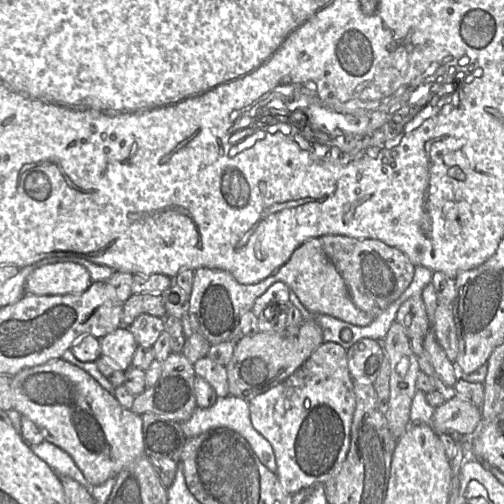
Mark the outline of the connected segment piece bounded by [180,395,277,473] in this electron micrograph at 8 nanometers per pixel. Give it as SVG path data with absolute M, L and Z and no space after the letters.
M236 396L217 397L209 408L195 408L191 417L181 424L186 438L198 436L218 427L229 428L242 436L253 452L272 473L276 473L275 454L270 442L253 426L250 420L249 402Z

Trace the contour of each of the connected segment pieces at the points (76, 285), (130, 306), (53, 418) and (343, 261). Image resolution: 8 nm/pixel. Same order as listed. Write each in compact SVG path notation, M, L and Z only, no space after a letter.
M63 261L34 270L27 278L26 294L63 295L81 293L93 283L89 272L80 264Z
M162 293L132 294L123 303L122 326L129 328L133 321L142 314L163 318L167 315Z
M63 358L21 370L11 376L11 389L13 408L36 424L44 440L67 452L92 487L116 477L126 466L145 455L141 415L123 407L89 373Z
M327 234L321 236L319 240L324 253L344 279L355 306L374 318L397 300L413 280L415 266L410 259L397 248L388 246L378 239L358 239L344 235Z

